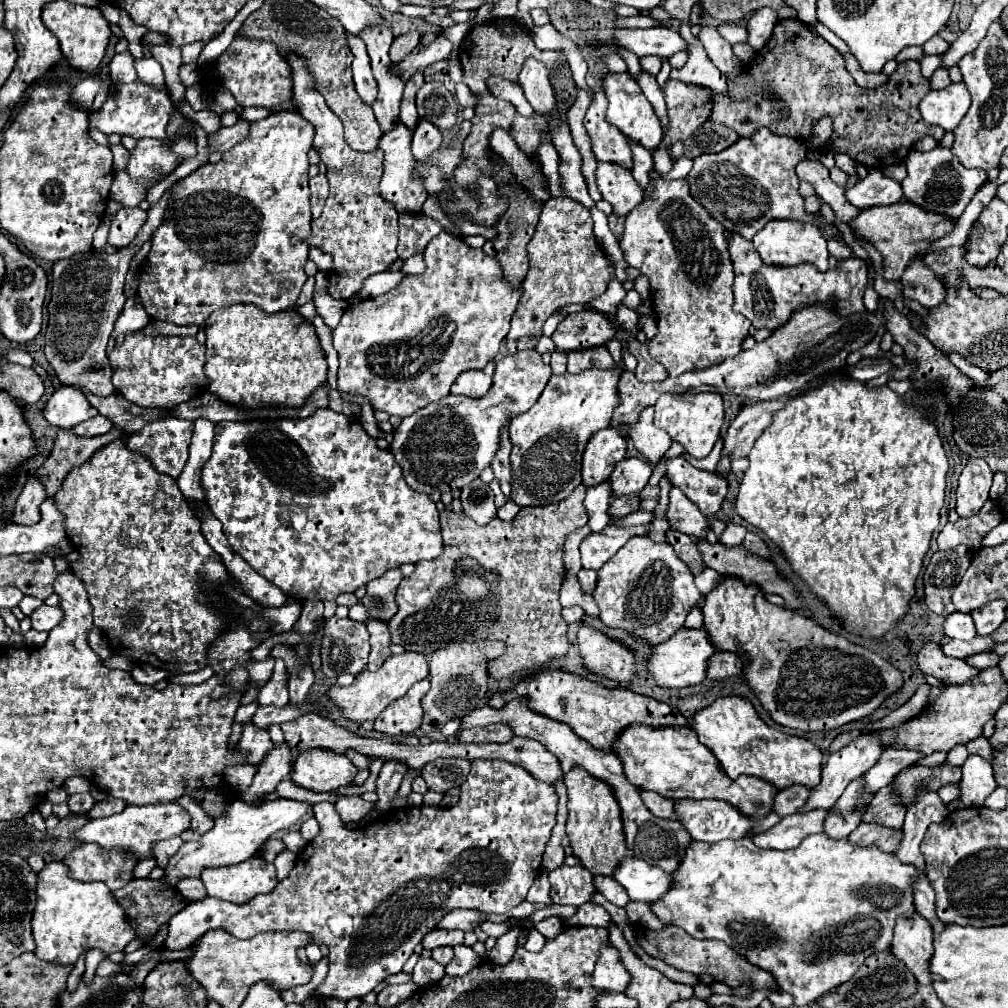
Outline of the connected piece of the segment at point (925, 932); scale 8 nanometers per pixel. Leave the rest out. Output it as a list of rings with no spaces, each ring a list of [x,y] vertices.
[[[917,912],[911,918],[897,920],[891,950],[895,956],[899,956],[899,960],[907,964],[907,968],[911,968],[911,972],[915,972],[919,984],[929,986],[941,980],[927,968],[933,956],[933,930],[929,922]]]

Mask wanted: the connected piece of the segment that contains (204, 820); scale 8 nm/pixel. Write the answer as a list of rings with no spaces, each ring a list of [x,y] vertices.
[[[185,794],[183,798],[177,798],[175,802],[181,804],[189,812],[189,816],[191,816],[191,830],[195,830],[199,834],[205,834],[205,832],[209,832],[213,828],[213,816],[209,812],[205,812],[191,796]]]

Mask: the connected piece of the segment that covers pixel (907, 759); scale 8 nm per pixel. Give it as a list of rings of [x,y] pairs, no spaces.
[[[885,748],[881,758],[873,768],[869,768],[863,778],[865,778],[865,792],[875,794],[879,788],[887,786],[903,768],[915,764],[921,758],[919,752],[913,750],[897,750],[897,748]]]

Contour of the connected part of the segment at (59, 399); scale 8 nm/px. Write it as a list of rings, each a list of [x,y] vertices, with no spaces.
[[[61,386],[47,400],[43,416],[51,426],[63,430],[63,428],[73,428],[75,424],[97,416],[97,410],[87,402],[87,398],[77,388]]]

